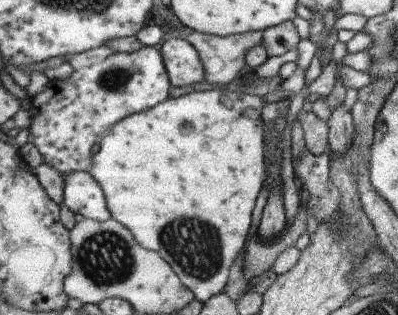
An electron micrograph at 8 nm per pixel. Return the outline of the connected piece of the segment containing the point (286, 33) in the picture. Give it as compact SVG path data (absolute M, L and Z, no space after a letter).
M281 21L273 27L267 27L261 32L261 46L268 57L273 57L287 53L297 45L299 41L295 27L291 21Z

